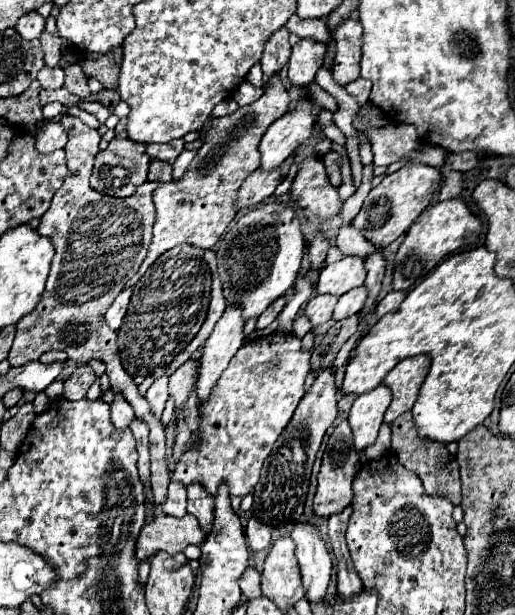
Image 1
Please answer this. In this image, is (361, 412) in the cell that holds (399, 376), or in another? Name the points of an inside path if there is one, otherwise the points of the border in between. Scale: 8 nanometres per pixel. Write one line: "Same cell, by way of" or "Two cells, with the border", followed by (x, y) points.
Two cells, with the border (383, 384), (387, 385), (391, 389), (393, 395), (392, 402), (390, 403), (390, 406), (388, 407), (386, 414), (384, 415), (383, 422)

